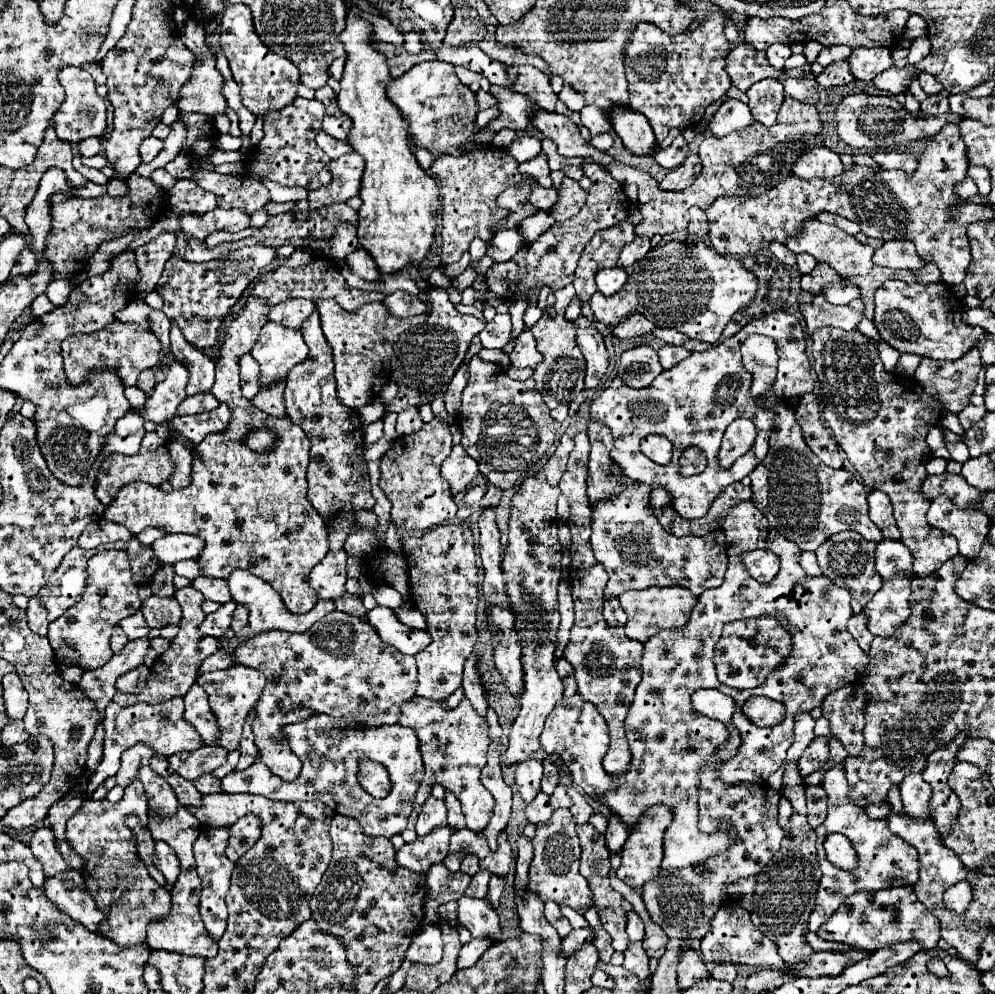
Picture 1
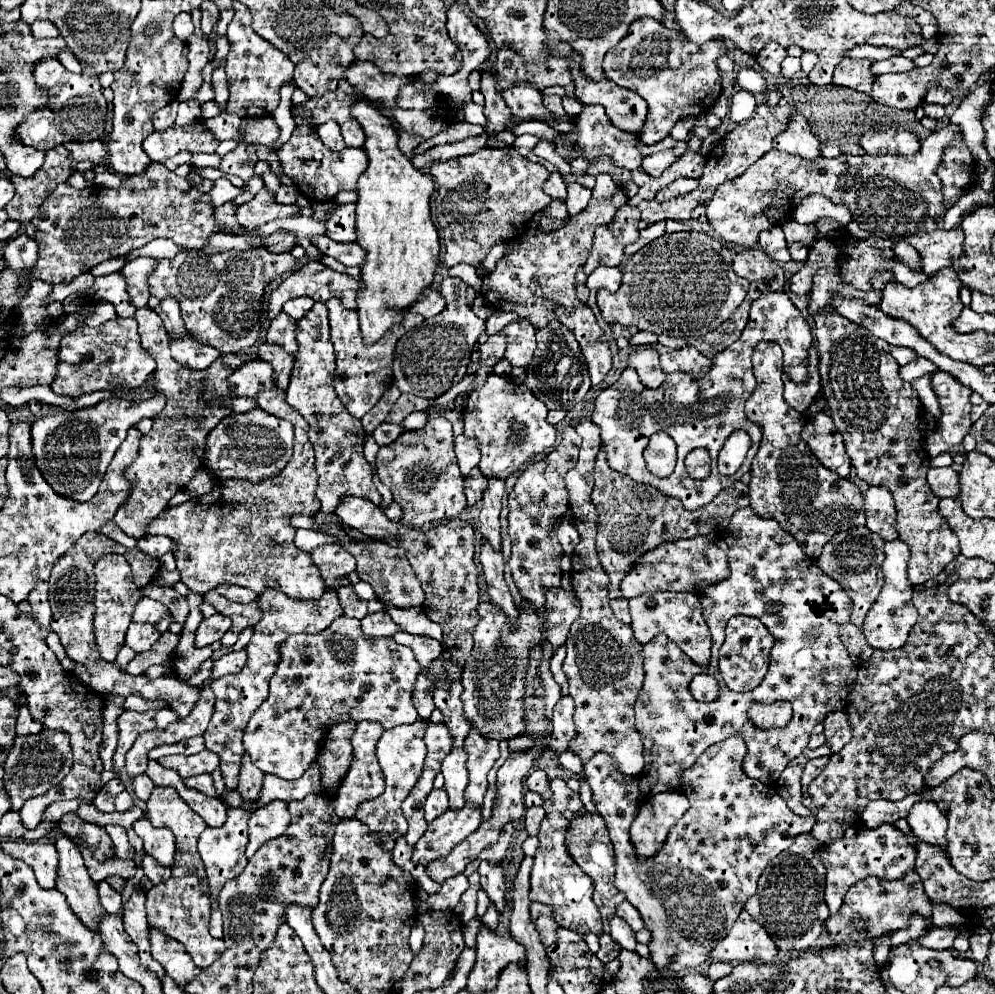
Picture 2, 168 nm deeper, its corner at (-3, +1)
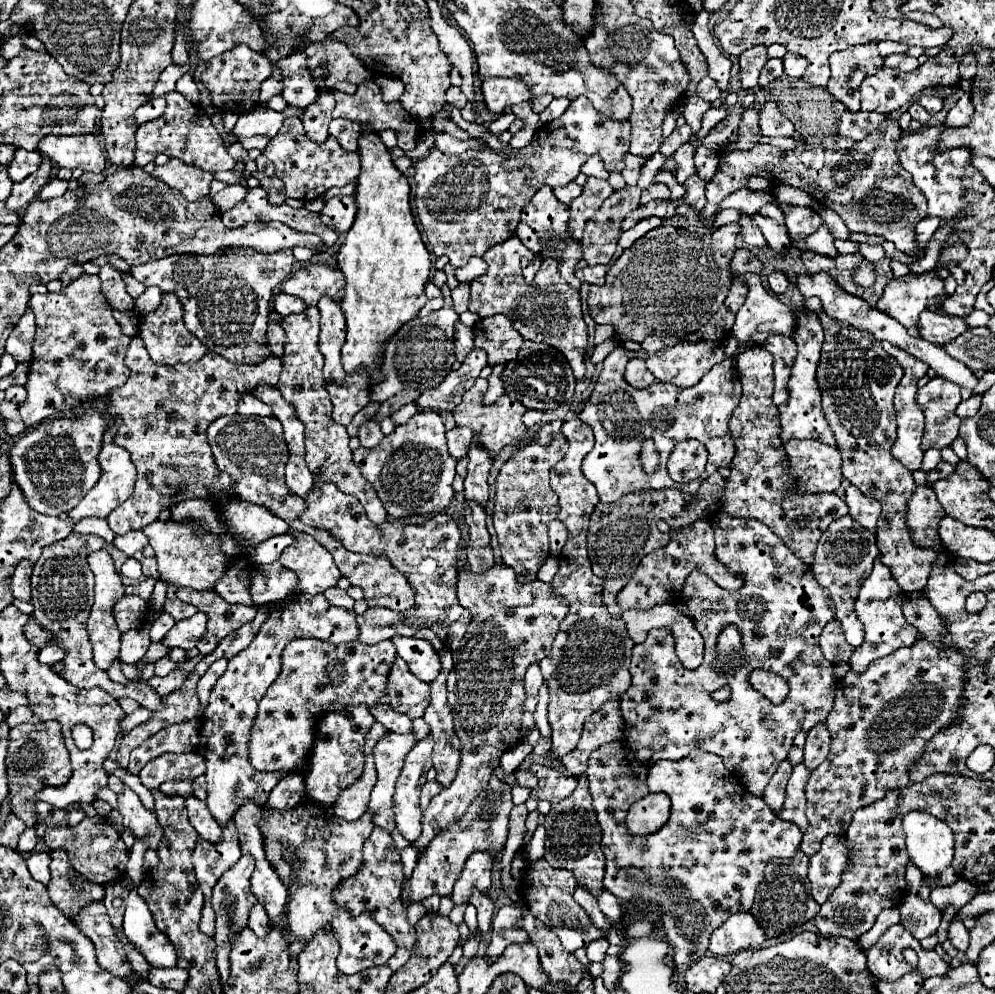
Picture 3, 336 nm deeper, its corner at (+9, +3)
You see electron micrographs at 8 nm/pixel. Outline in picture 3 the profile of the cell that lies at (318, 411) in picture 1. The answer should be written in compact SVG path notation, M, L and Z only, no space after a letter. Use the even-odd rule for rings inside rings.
M305 308L301 314L289 314L281 322L287 342L285 342L285 354L283 354L283 372L279 378L279 392L283 398L295 406L297 418L305 424L305 462L311 470L317 484L333 482L341 492L351 494L359 498L363 504L367 516L371 522L385 522L387 510L383 508L381 500L377 498L373 486L361 476L361 470L357 464L353 464L353 452L349 448L349 434L345 426L337 424L331 418L331 398L325 390L323 380L323 356L319 352L319 310L317 308Z

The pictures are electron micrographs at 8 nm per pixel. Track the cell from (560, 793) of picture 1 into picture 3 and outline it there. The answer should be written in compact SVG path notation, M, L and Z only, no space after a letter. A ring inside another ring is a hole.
M533 764L531 772L537 776L539 786L531 790L531 796L525 802L527 810L535 810L541 800L549 800L551 804L557 804L565 796L571 796L577 786L577 780L573 776L565 776L557 768L551 768L551 766Z

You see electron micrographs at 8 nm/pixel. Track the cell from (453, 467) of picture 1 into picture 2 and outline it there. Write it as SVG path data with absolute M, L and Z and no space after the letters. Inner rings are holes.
M463 434L455 436L455 454L457 454L461 474L467 476L471 472L471 468L475 468L479 464L479 458L481 458L477 438L465 438Z

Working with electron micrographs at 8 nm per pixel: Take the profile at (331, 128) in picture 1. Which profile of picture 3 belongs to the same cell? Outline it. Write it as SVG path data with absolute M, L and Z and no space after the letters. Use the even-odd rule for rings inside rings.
M335 118L329 124L329 134L333 138L339 140L339 144L347 150L347 152L355 152L357 150L357 138L361 134L361 124L345 120L345 118Z

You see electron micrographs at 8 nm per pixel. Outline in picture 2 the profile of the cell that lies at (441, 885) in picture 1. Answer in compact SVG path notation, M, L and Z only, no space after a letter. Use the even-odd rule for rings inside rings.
M463 874L449 878L447 882L443 882L441 890L433 896L429 896L427 900L427 908L429 910L453 910L459 904L461 894L469 888L469 882Z

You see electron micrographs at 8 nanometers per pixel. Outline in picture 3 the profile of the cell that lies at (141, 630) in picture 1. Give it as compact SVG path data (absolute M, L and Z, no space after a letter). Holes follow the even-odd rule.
M133 628L121 634L121 650L119 650L119 660L127 664L137 664L147 648L149 648L149 630L147 628Z

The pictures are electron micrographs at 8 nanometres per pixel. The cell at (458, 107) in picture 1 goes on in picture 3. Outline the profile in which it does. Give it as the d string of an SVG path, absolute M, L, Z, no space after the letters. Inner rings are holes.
M379 76L379 78L375 78L375 82L379 84L385 102L397 102L399 96L401 96L401 92L405 90L405 84L401 84L401 80L397 80L397 78Z

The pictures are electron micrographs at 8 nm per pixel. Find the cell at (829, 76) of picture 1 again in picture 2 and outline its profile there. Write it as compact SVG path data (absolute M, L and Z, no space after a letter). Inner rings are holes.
M843 58L843 62L837 66L833 84L853 88L857 92L863 92L871 96L871 86L875 82L875 74L871 72L875 60L853 60L853 58Z

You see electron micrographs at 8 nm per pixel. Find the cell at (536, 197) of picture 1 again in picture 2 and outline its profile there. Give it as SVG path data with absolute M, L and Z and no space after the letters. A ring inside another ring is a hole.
M481 148L477 150L477 154L453 158L447 162L433 162L431 176L435 182L431 210L437 230L441 228L443 232L441 240L445 242L445 264L449 268L461 262L479 266L489 254L491 246L521 236L527 230L527 222L531 222L533 214L547 208L551 202L551 198L543 192L543 184L551 174L545 166L533 164L527 158L519 156L515 148Z

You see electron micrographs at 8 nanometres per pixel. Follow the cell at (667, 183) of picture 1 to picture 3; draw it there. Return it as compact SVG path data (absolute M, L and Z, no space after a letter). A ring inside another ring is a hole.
M651 184L641 196L641 204L649 202L649 200L655 200L655 198L669 198L669 196L671 196L671 192L665 184Z

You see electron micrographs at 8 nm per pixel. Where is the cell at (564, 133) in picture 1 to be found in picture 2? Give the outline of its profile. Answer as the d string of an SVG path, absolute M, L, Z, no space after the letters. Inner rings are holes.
M519 84L509 90L501 92L507 106L511 108L511 114L517 120L531 120L531 118L549 118L551 112L545 110L541 102L541 92L535 90L529 84Z

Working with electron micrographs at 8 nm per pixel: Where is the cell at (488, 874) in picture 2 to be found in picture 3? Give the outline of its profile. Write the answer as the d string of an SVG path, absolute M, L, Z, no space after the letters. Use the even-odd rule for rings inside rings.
M473 888L471 900L469 900L475 908L477 908L477 918L479 918L479 928L485 934L491 928L491 918L493 918L493 902L487 894L479 892L477 888Z

